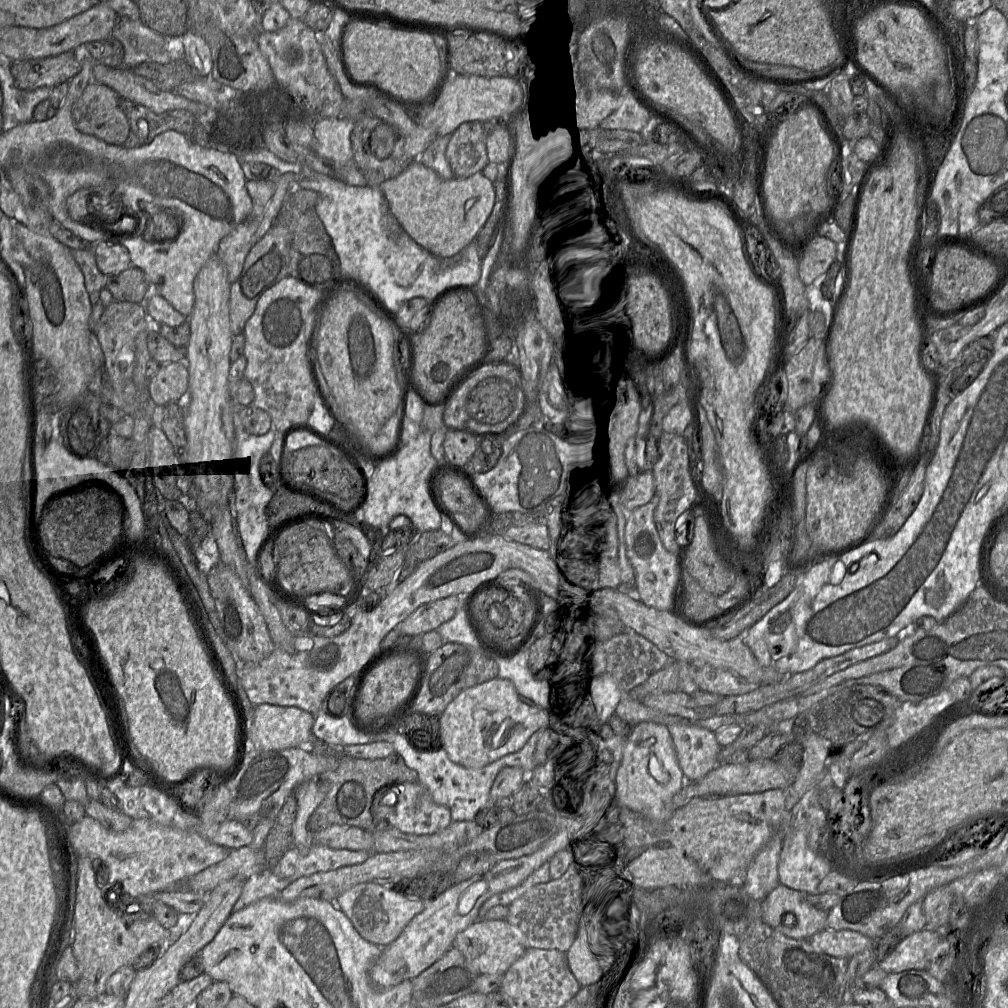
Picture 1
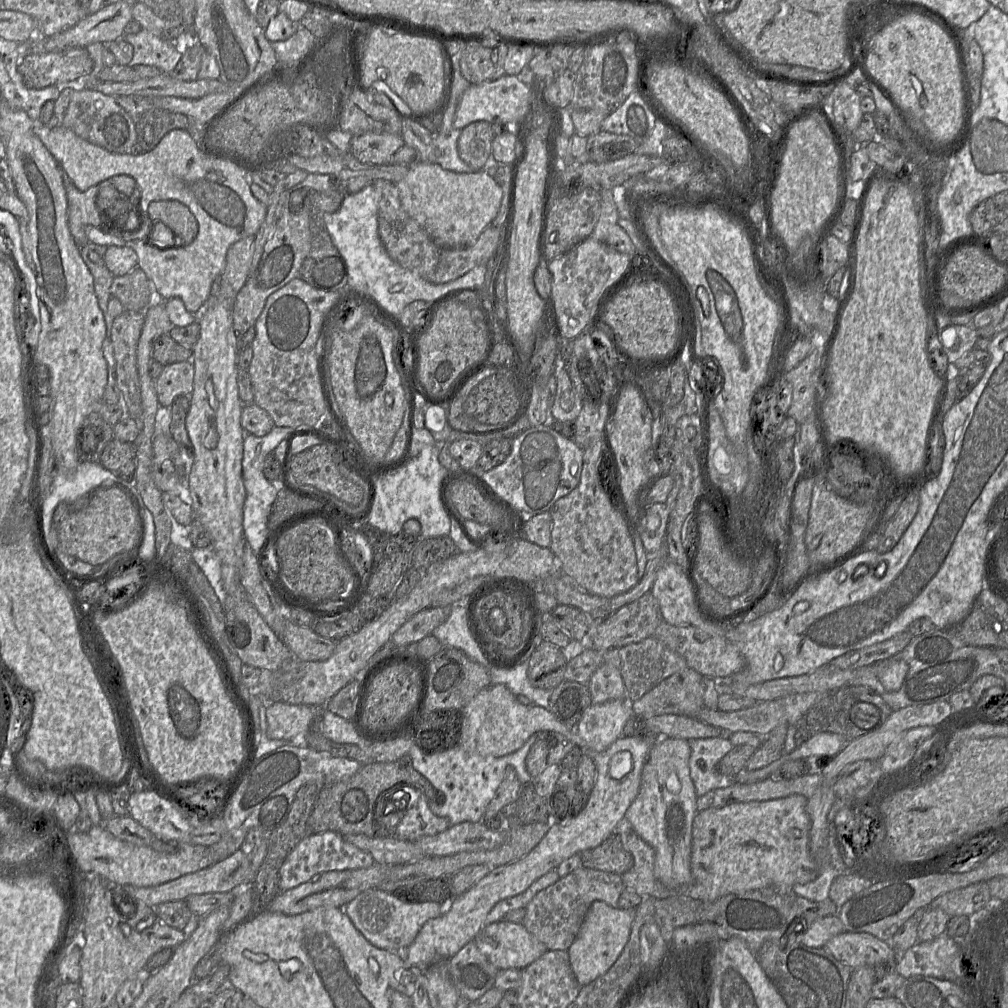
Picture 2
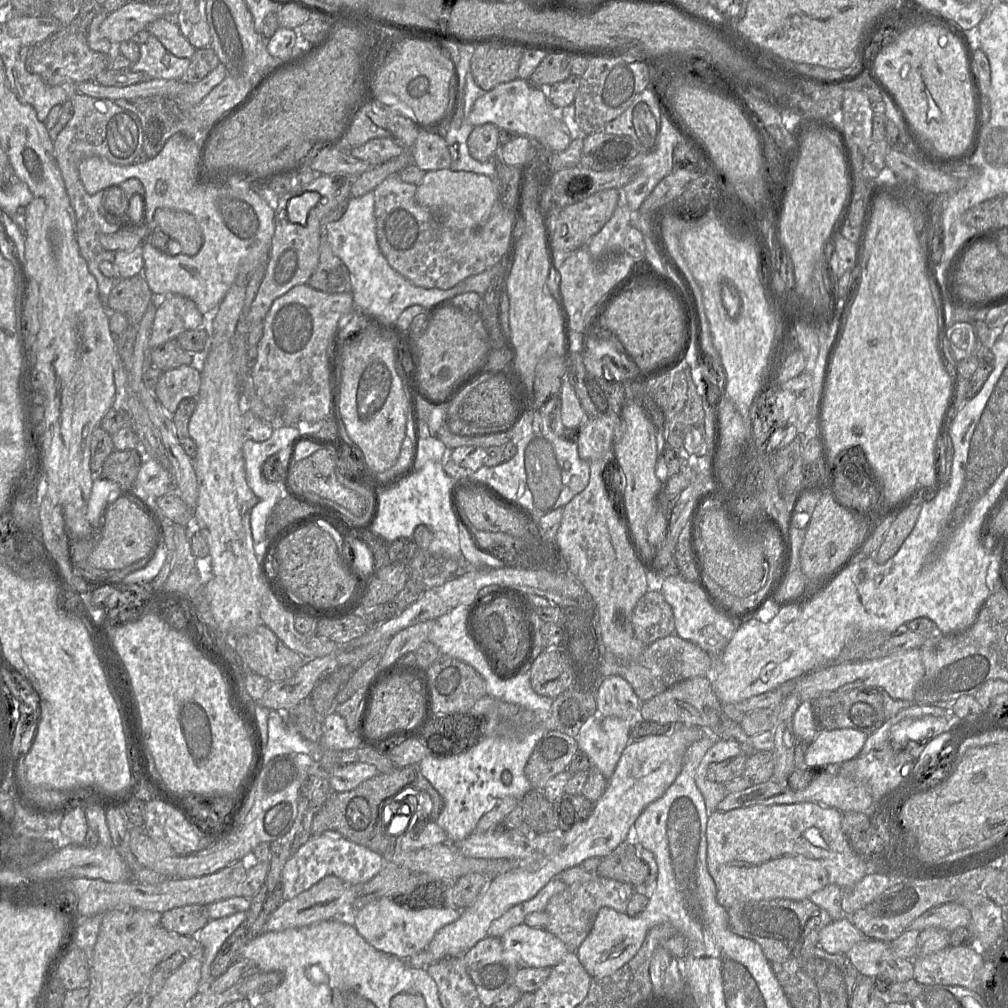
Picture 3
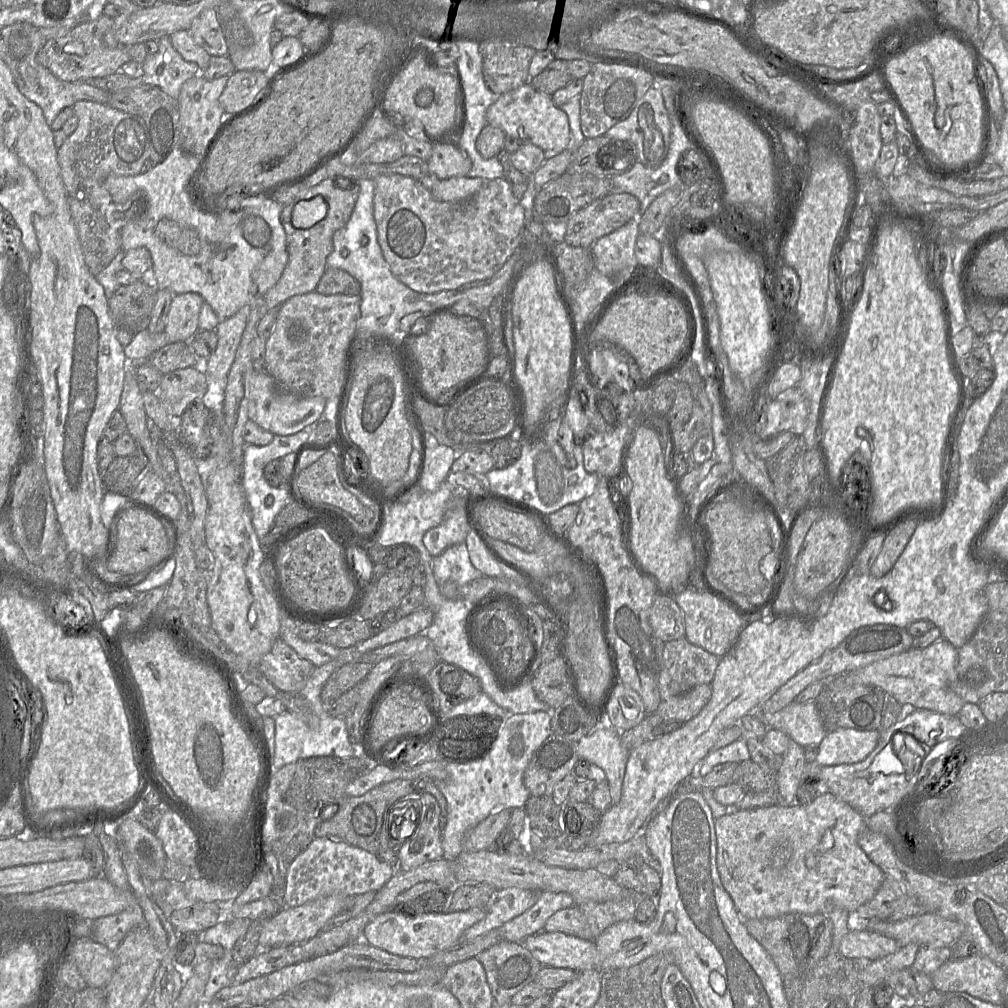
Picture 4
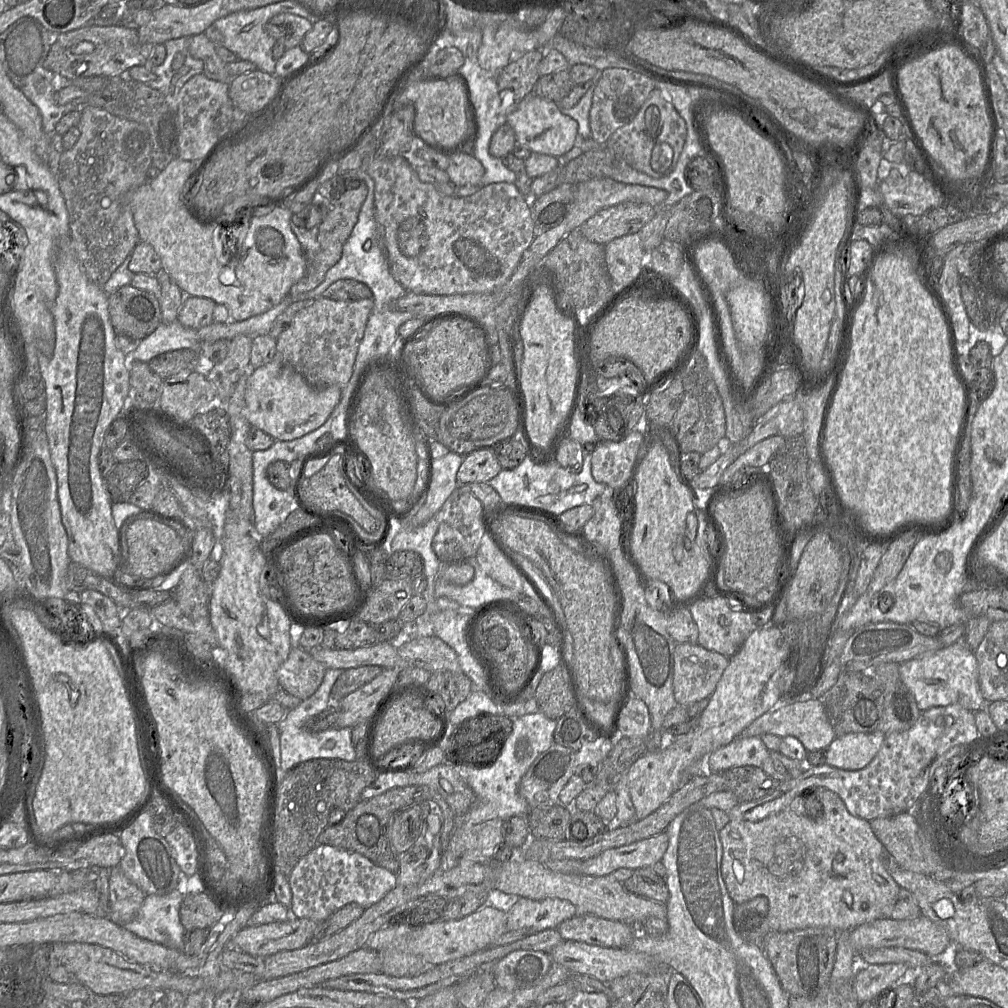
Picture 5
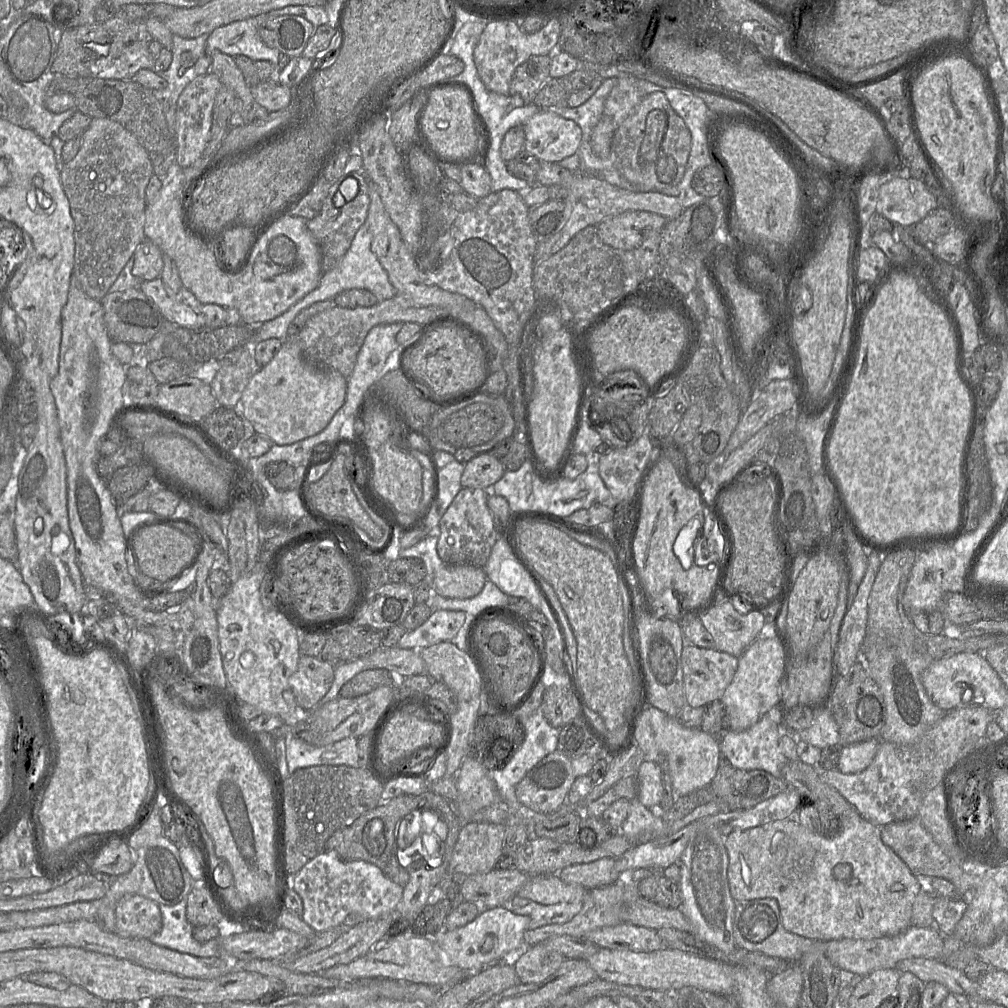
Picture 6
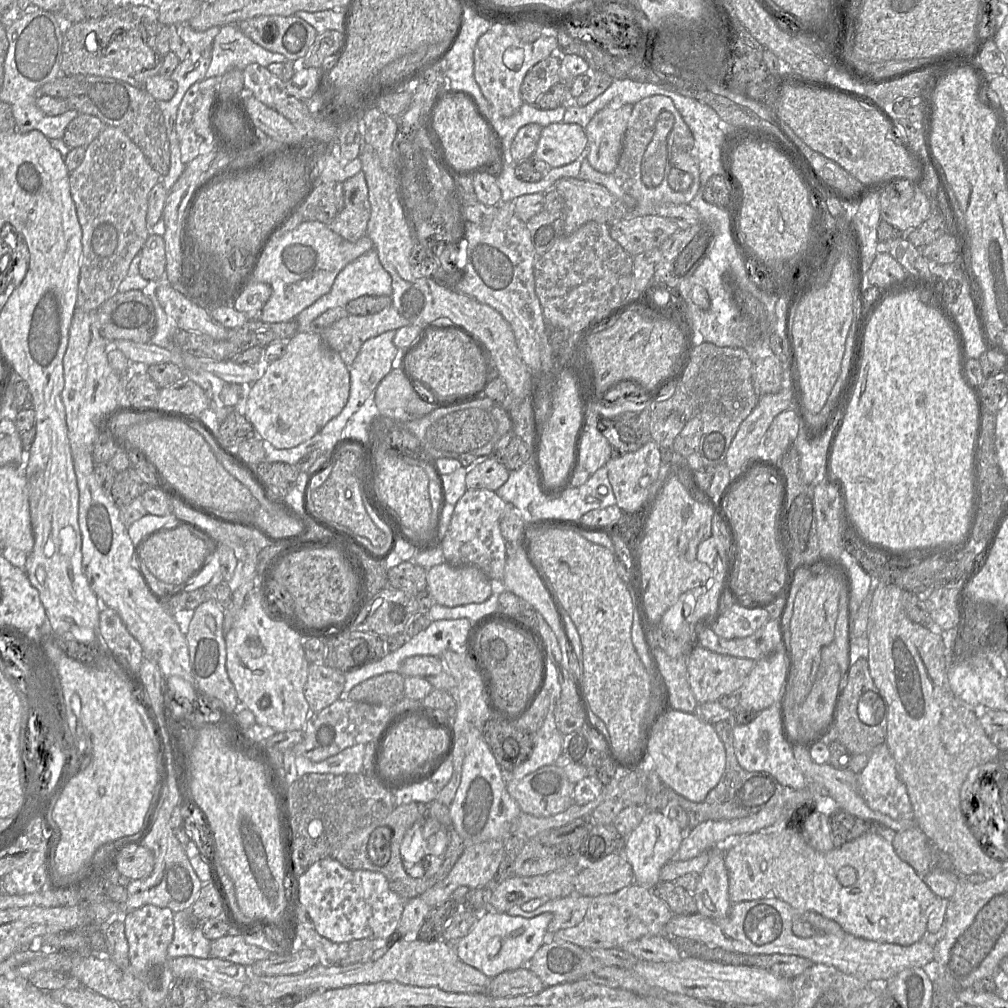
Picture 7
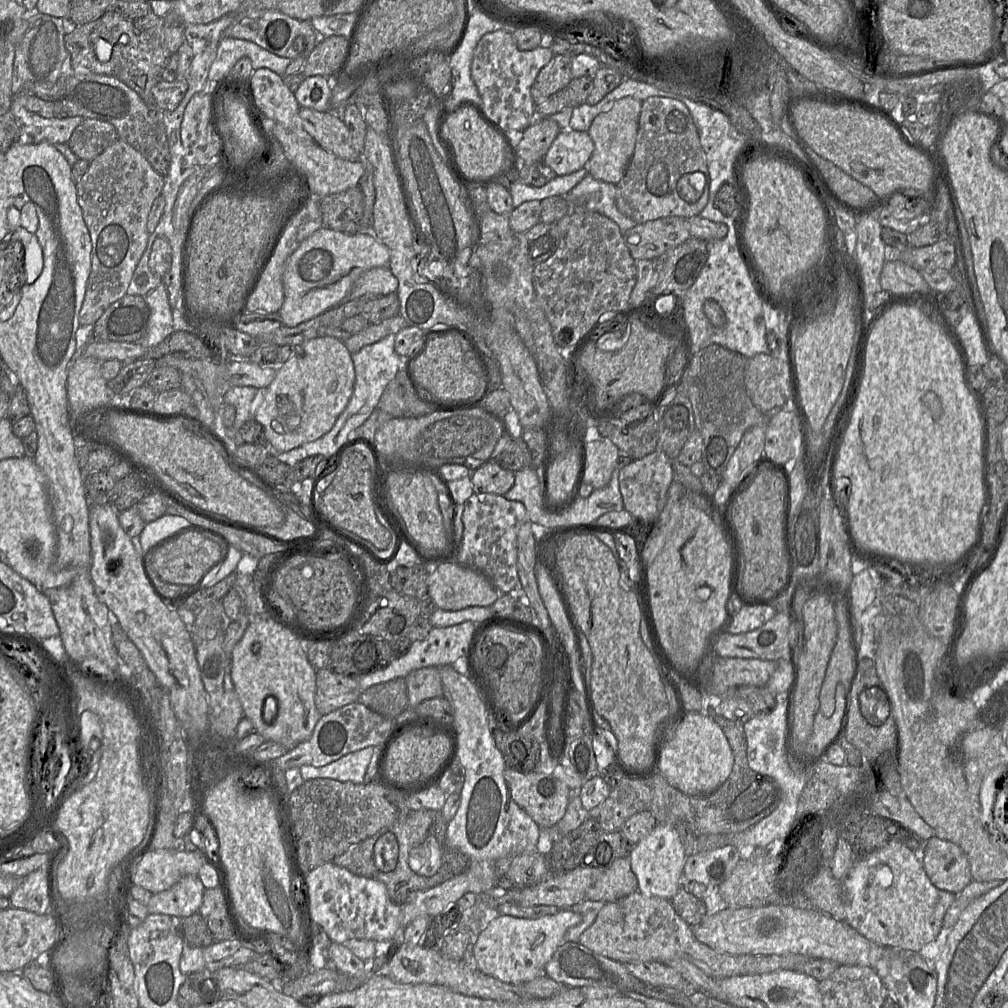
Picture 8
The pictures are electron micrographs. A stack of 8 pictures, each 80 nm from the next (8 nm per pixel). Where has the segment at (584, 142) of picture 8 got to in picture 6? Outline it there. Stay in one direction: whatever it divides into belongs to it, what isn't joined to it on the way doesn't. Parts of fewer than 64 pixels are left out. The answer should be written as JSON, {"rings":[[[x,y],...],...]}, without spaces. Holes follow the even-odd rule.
{"rings":[[[540,110],[524,123],[524,150],[536,156],[540,162],[559,163],[575,154],[582,140],[582,130],[573,120],[563,118],[553,110]]]}

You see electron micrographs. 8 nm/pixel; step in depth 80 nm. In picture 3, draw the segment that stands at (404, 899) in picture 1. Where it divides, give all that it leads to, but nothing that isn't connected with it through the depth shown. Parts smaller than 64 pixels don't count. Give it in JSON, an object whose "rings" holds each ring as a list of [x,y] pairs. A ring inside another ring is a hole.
{"rings":[[[381,897],[353,912],[350,922],[375,949],[400,959],[408,959],[424,951],[436,932],[456,921],[461,913],[462,910],[450,907],[409,910],[399,906],[391,897]]]}

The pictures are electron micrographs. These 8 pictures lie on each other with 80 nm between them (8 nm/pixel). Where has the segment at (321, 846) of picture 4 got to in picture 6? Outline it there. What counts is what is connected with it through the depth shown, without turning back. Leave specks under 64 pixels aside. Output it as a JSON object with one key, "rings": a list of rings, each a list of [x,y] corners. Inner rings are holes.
{"rings":[[[331,850],[319,854],[296,873],[293,886],[303,903],[302,920],[316,933],[339,927],[350,914],[356,914],[362,920],[386,916],[396,909],[403,897],[403,887],[388,878],[376,865],[362,860],[345,860]]]}

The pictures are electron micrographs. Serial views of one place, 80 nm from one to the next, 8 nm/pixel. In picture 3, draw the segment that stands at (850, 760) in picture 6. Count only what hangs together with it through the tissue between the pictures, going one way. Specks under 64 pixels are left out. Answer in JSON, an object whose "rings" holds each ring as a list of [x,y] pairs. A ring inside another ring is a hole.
{"rings":[[[852,728],[819,731],[808,744],[803,761],[810,768],[817,769],[841,765],[860,753],[867,738],[866,733]]]}

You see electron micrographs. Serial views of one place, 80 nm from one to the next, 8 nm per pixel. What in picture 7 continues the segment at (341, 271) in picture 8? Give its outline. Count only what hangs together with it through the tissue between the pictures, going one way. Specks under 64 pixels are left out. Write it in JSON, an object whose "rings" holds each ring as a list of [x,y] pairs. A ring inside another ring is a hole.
{"rings":[[[306,220],[289,232],[280,229],[266,246],[251,278],[251,282],[266,283],[272,289],[270,298],[254,318],[265,323],[295,320],[300,312],[331,290],[338,273],[347,264],[371,249],[374,245],[366,234],[350,242],[318,221]]]}

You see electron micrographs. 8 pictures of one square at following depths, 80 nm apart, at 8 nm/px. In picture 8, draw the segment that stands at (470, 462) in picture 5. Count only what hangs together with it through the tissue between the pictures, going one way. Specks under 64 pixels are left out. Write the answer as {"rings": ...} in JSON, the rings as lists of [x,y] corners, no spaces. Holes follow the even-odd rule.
{"rings":[[[488,461],[471,472],[474,493],[494,493],[504,495],[513,486],[514,472],[503,469],[496,462]]]}

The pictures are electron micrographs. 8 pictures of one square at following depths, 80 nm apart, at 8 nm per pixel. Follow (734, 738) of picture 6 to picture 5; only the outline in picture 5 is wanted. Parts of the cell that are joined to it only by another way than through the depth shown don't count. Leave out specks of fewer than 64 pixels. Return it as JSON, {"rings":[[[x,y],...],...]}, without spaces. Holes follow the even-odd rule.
{"rings":[[[760,736],[736,737],[708,755],[708,768],[711,772],[740,766],[762,768],[770,752]]]}

